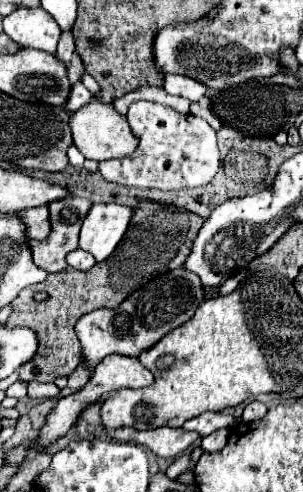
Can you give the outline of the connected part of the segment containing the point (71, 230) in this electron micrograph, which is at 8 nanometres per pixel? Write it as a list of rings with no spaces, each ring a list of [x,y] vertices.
[[[67,196],[49,204],[51,234],[47,240],[31,240],[33,260],[47,272],[61,272],[67,268],[65,256],[77,248],[81,224],[93,206],[91,200],[81,196]]]

